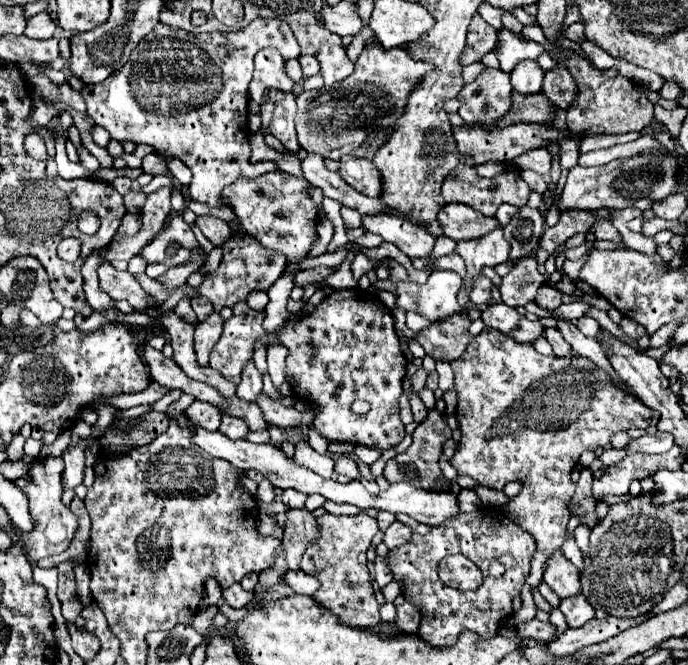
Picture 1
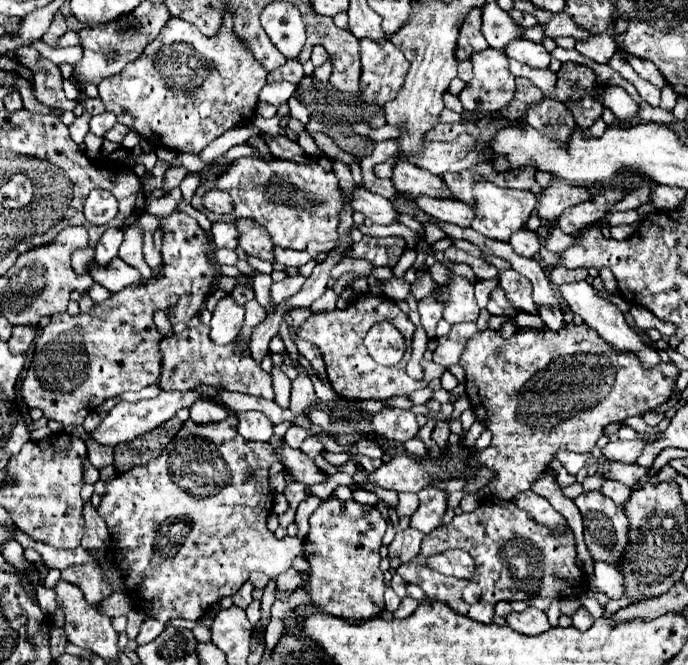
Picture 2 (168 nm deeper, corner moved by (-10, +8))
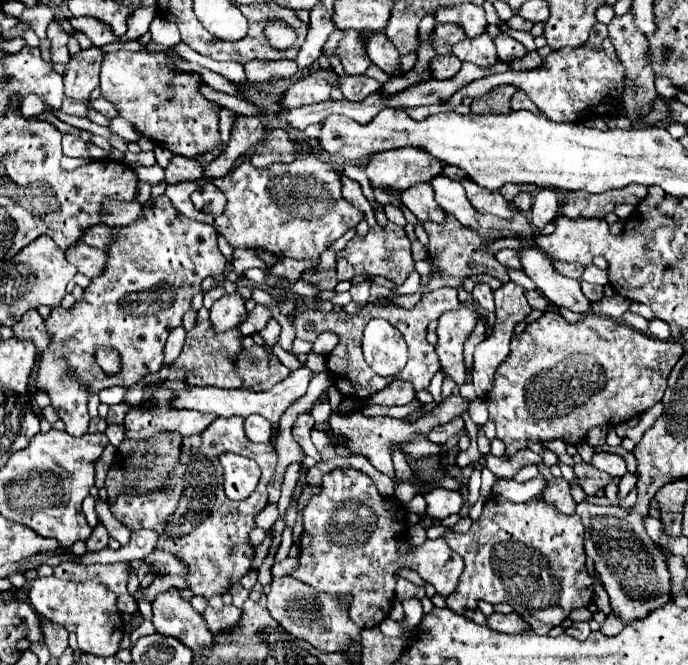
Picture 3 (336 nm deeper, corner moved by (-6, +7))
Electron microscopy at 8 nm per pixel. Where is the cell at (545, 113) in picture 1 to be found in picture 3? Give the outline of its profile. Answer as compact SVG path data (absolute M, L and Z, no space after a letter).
M498 85L490 93L476 99L472 111L486 115L486 113L508 113L510 111L510 99L518 91L516 85Z

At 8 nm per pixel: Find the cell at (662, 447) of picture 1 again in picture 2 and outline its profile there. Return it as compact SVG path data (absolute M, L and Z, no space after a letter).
M612 438L612 442L602 448L602 454L608 460L614 460L614 462L634 464L644 446L646 444L640 442L640 440L620 440L620 438Z

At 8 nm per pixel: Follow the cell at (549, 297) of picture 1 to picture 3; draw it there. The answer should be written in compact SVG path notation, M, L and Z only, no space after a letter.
M556 261L556 263L554 263L554 269L556 269L560 275L572 277L572 279L580 279L582 273L584 273L584 267L582 267L580 263L562 263L562 261Z

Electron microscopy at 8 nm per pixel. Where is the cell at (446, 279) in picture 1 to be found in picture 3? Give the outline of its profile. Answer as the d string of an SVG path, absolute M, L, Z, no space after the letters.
M460 303L456 311L442 313L438 319L436 353L440 357L442 371L450 375L456 383L464 383L466 379L462 345L474 331L476 321L478 321L478 313L466 303Z

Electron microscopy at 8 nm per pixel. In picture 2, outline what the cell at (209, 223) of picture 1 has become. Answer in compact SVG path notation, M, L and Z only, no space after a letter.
M240 220L236 222L236 228L240 232L240 248L248 256L256 256L260 260L274 262L274 244L268 232L260 228L260 224L252 224L252 220Z

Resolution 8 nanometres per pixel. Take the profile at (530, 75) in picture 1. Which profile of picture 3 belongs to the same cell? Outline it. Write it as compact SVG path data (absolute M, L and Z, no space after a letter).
M498 35L498 37L494 39L494 43L496 43L496 49L498 49L500 61L522 59L522 57L526 57L526 53L528 53L526 47L524 47L520 41L512 39L510 35Z

